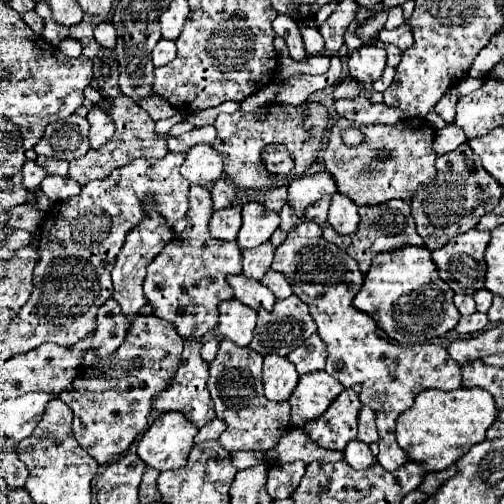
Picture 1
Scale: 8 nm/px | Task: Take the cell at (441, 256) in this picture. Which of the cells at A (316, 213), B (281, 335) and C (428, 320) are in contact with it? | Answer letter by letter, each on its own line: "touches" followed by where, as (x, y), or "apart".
A: apart
B: apart
C: touches (439, 274)

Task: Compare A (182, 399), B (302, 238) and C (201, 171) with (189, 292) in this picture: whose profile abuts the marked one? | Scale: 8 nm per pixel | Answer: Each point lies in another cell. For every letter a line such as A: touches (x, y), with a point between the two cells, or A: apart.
A: touches (190, 338)
B: apart
C: touches (200, 185)

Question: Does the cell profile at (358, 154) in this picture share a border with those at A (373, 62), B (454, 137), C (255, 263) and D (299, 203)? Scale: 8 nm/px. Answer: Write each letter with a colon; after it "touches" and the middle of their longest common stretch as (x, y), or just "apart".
A: apart
B: touches (433, 144)
C: apart
D: touches (333, 179)

